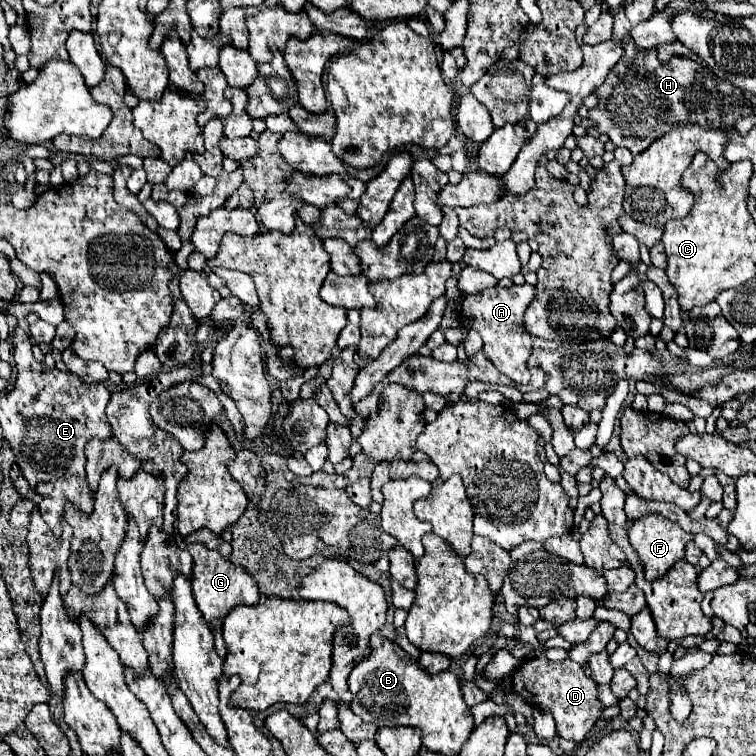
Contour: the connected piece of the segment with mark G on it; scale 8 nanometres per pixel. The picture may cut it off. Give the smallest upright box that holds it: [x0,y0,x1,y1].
[181,541,259,661]

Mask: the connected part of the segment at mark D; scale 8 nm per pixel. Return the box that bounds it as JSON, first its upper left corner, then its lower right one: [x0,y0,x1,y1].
[513,657,603,741]

